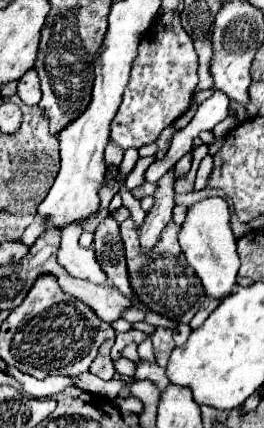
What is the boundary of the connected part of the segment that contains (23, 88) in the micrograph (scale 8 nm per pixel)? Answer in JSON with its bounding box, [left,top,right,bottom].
[18,68,40,106]

